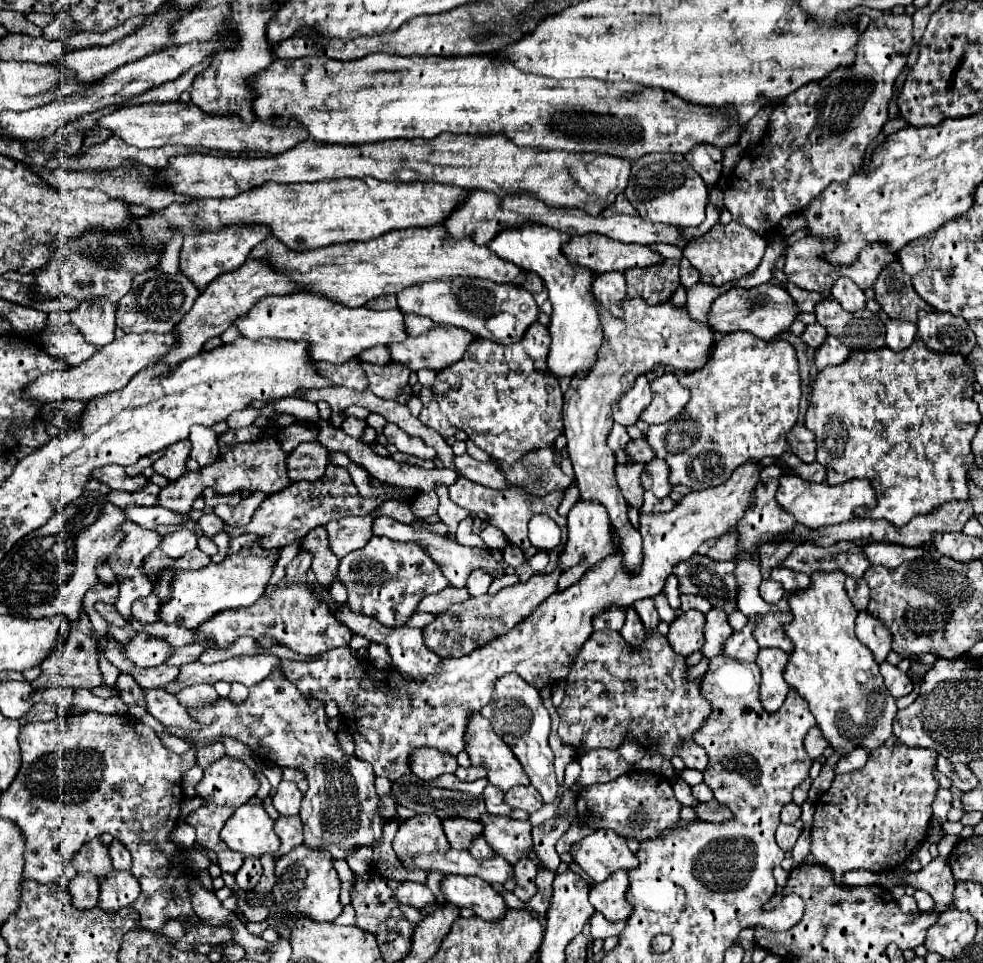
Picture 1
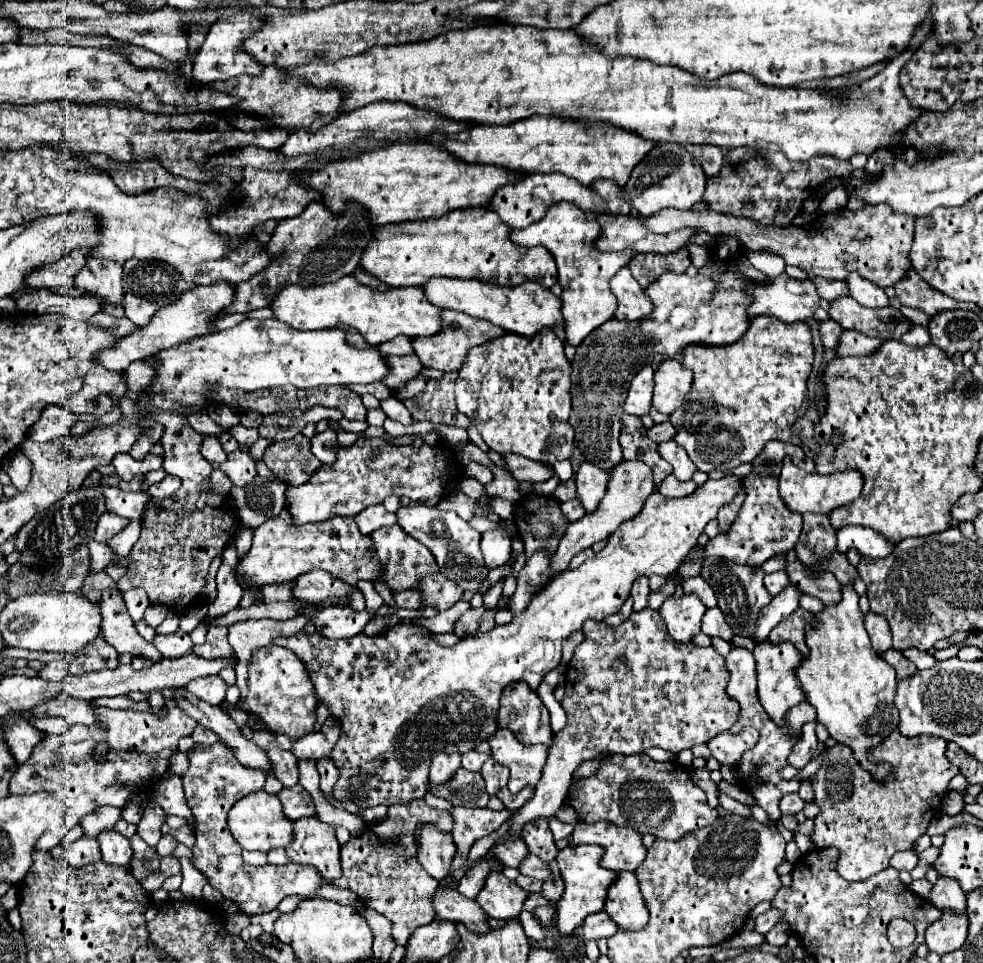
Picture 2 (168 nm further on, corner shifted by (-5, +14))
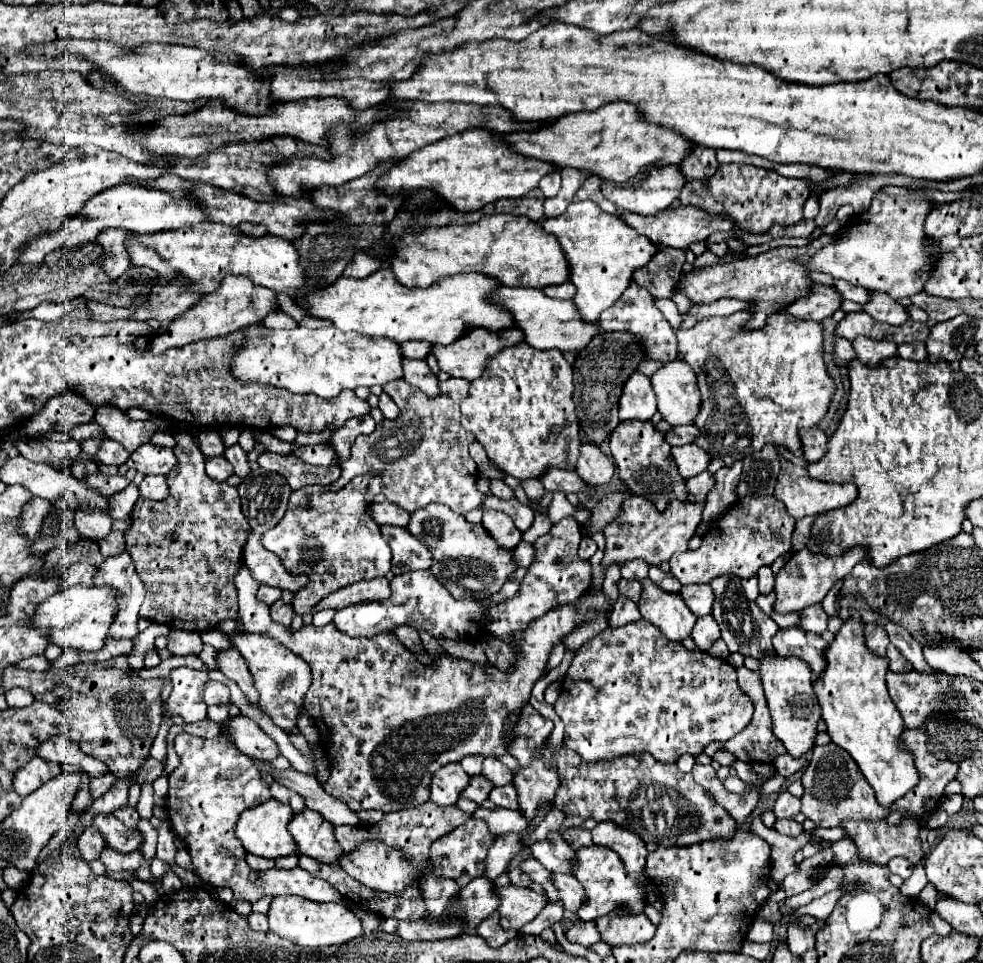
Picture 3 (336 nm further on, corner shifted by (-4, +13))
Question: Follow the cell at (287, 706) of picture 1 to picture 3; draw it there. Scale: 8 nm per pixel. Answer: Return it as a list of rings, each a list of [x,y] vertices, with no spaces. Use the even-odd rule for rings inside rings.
[[[236,632],[234,636],[230,636],[230,640],[248,662],[248,668],[254,676],[254,686],[262,698],[262,710],[266,710],[272,722],[284,732],[292,732],[296,728],[298,712],[304,704],[304,692],[310,686],[310,666],[306,666],[302,658],[298,658],[294,652],[290,652],[286,646],[266,634]]]

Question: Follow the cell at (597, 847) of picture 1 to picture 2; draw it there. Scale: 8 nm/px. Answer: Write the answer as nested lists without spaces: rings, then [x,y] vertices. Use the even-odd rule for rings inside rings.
[[[599,821],[599,825],[587,825],[577,823],[575,831],[571,835],[575,845],[593,843],[601,845],[605,849],[599,865],[611,871],[635,871],[643,859],[645,859],[645,847],[641,843],[641,835],[635,833],[635,829],[607,825]]]

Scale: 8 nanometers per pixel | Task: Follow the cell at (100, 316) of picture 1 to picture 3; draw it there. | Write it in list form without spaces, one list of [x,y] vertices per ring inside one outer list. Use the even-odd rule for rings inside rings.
[[[106,228],[96,238],[104,246],[104,254],[106,254],[104,270],[112,280],[122,276],[132,266],[128,260],[128,254],[126,254],[126,244],[130,242],[132,236],[134,236],[134,232],[130,232],[130,230]]]

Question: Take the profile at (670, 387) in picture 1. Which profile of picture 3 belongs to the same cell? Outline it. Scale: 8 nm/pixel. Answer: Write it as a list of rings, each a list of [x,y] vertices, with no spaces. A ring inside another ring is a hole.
[[[682,360],[662,366],[652,378],[652,388],[658,398],[658,412],[670,424],[692,424],[700,412],[700,390],[696,372]]]

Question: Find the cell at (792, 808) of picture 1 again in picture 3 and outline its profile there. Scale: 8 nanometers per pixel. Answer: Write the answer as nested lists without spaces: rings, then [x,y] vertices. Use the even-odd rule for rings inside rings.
[[[780,792],[774,804],[774,814],[776,818],[794,818],[800,812],[800,798],[788,794],[788,792]]]

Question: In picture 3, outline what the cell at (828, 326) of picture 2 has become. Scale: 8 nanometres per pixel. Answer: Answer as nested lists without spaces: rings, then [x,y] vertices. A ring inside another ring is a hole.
[[[836,338],[836,348],[834,348],[834,360],[842,366],[848,368],[850,362],[856,358],[856,352],[852,348],[850,342],[846,342],[844,338]]]

